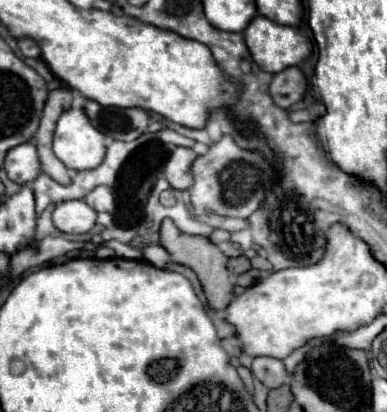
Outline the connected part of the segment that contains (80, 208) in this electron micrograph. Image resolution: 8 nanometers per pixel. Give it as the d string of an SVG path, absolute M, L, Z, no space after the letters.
M61 201L53 209L53 225L63 233L87 233L95 225L97 213L83 201Z

